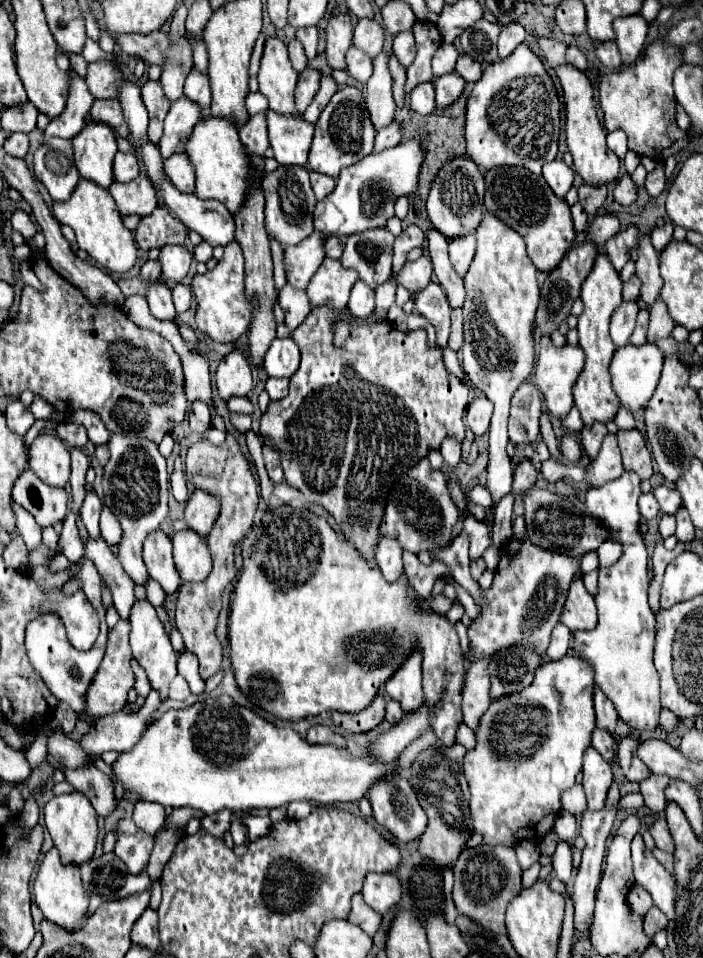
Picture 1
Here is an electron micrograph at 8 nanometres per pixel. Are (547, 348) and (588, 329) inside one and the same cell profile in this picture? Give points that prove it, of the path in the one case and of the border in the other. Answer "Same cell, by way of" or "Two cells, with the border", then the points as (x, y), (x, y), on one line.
Two cells, with the border (575, 405), (573, 389), (585, 366), (584, 349), (579, 344)

